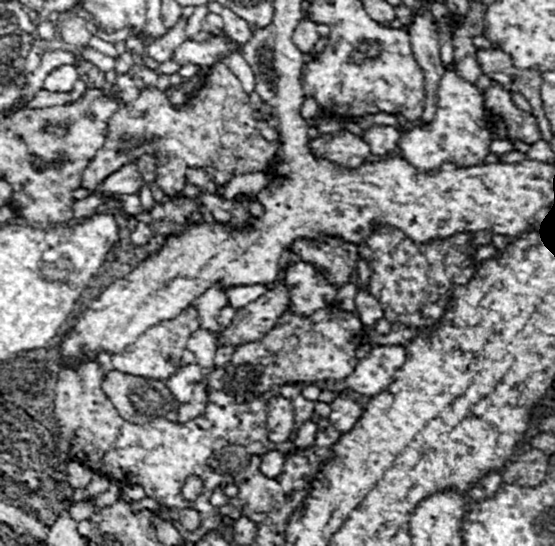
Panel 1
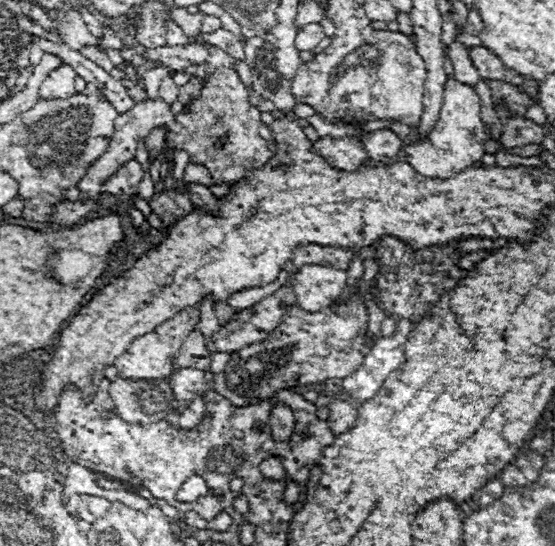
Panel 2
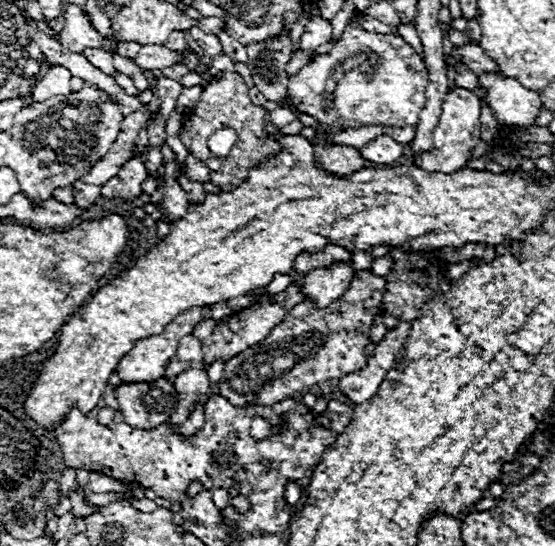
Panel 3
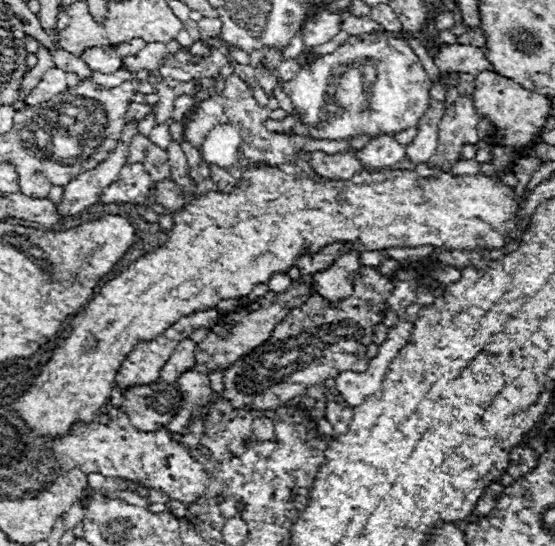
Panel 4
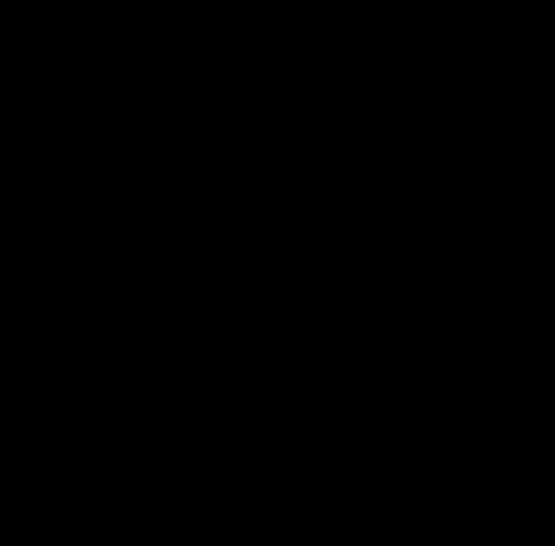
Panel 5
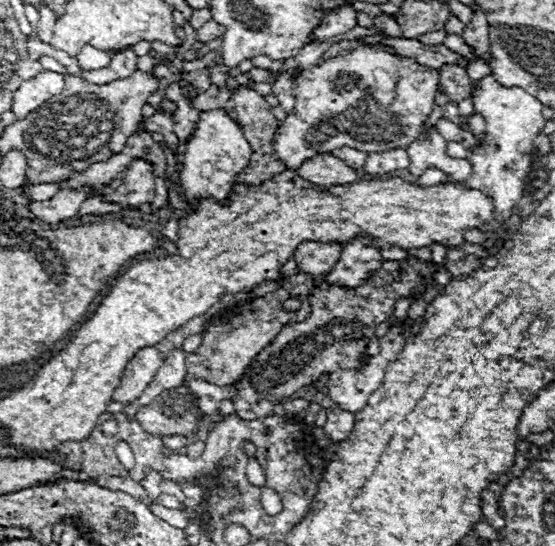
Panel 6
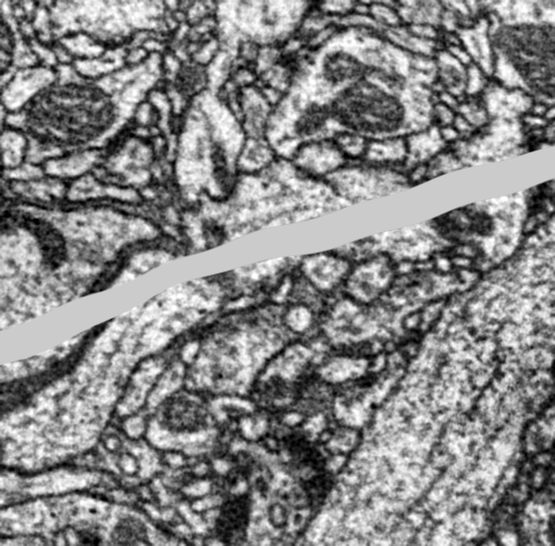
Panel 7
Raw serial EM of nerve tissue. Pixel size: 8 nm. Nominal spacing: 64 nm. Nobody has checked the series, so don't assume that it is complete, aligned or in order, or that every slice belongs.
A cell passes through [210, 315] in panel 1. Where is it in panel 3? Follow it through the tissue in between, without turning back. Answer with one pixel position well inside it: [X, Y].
[205, 330]

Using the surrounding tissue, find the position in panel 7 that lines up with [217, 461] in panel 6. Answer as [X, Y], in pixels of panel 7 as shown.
[222, 475]

